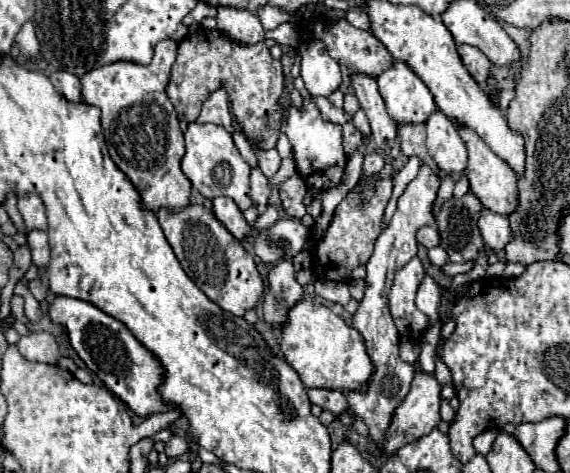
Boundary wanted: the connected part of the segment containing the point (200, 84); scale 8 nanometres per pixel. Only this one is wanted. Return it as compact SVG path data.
M196 29L194 33L188 33L178 45L178 57L172 65L170 81L166 85L166 95L178 111L178 117L186 123L196 121L202 103L210 97L210 93L222 87L228 93L232 115L252 147L276 147L282 125L282 63L270 55L270 49L264 41L258 41L256 45L238 43L218 29Z

